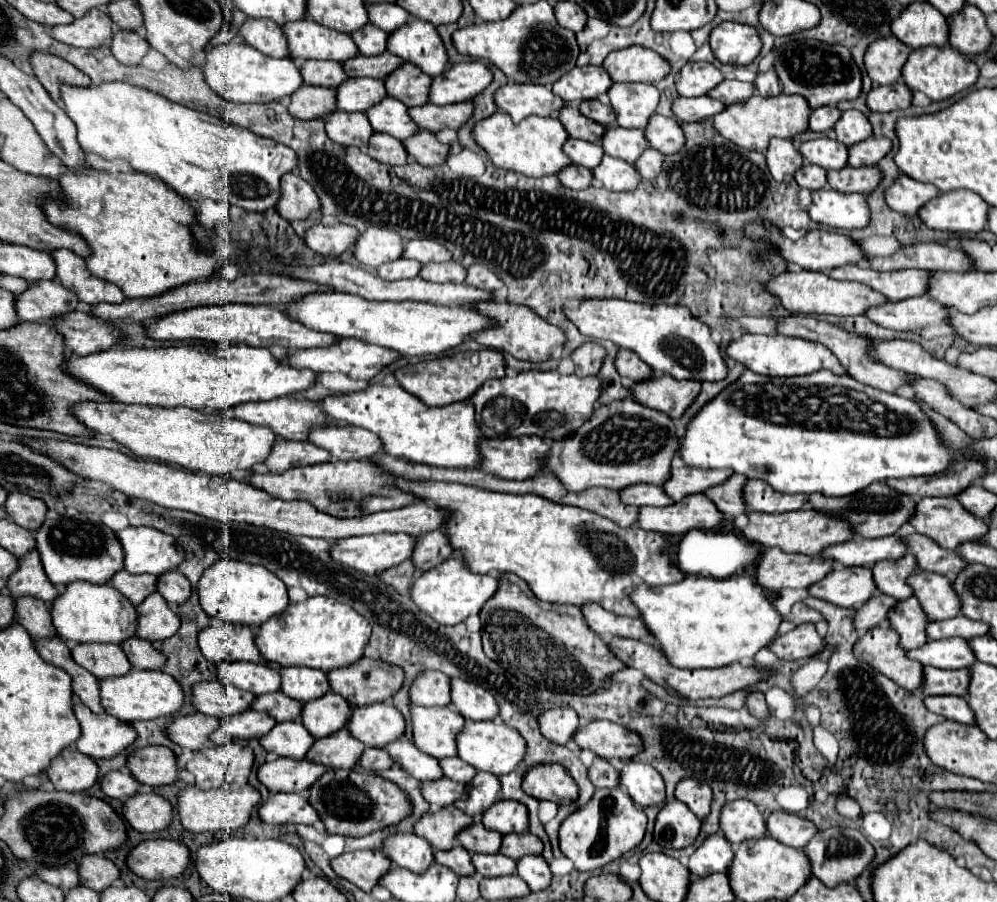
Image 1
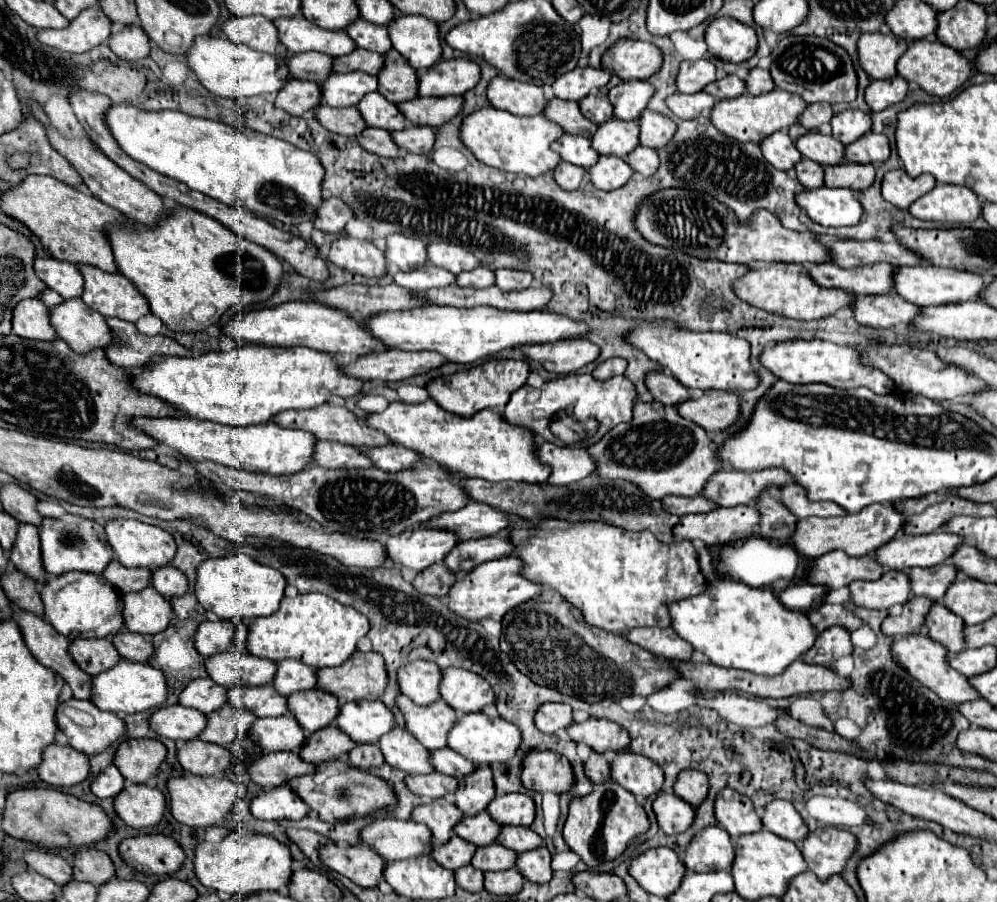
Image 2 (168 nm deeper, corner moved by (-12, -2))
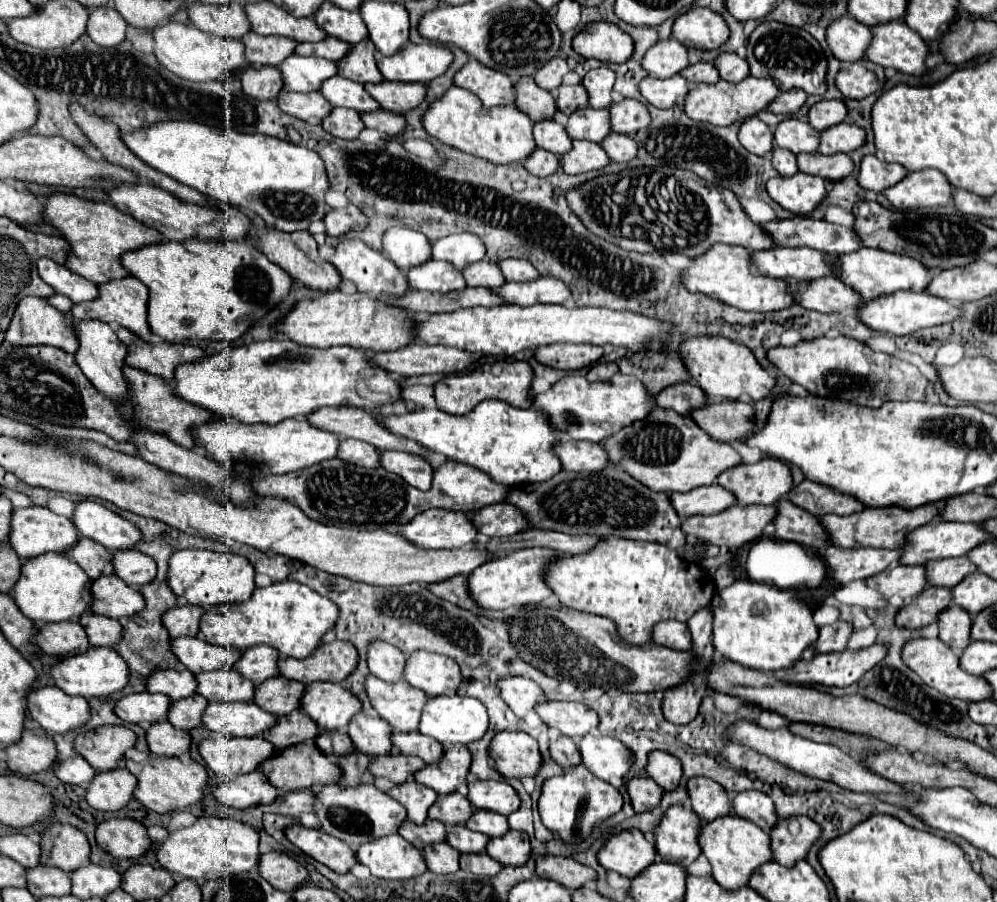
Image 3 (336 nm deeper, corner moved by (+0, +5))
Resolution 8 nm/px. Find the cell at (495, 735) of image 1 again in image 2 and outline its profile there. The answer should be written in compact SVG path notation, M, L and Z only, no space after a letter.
M467 713L467 715L463 715L455 723L451 733L447 733L447 745L453 751L461 753L469 761L487 763L487 765L509 761L515 755L519 743L521 743L521 733L513 723L509 723L501 717L487 717L485 713Z

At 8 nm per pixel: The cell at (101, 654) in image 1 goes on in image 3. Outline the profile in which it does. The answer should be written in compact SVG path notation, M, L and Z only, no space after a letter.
M53 622L41 626L39 634L35 636L39 648L55 658L67 658L75 654L83 654L91 648L85 628L79 622Z

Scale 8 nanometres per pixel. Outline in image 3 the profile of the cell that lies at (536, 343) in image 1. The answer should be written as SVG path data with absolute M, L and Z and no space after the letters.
M555 344L555 346L539 346L535 350L535 358L551 368L559 370L577 370L595 364L603 356L601 346L587 344Z

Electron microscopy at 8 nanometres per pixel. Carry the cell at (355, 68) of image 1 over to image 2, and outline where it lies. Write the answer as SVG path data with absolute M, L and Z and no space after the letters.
M353 49L349 55L333 59L333 71L339 71L339 73L363 71L363 73L375 75L379 73L381 67L383 67L383 55L371 53L365 49Z

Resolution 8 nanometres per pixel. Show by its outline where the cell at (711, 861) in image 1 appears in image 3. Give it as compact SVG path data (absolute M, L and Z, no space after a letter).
M689 804L671 806L663 816L663 822L655 828L655 848L665 862L691 866L691 862L701 856L699 832L701 820Z

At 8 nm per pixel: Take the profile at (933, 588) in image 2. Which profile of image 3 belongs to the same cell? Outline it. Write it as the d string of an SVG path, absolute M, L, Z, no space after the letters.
M967 556L963 558L943 558L939 562L927 562L925 564L925 576L927 584L931 586L941 586L941 588L951 588L959 584L967 574L975 572L975 566L969 562Z

